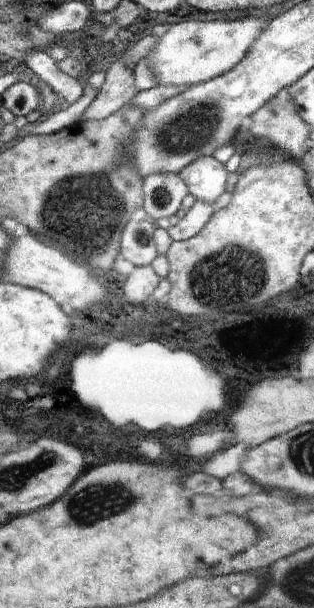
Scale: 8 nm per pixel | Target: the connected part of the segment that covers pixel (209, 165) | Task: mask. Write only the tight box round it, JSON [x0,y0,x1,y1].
[180,155,225,201]

